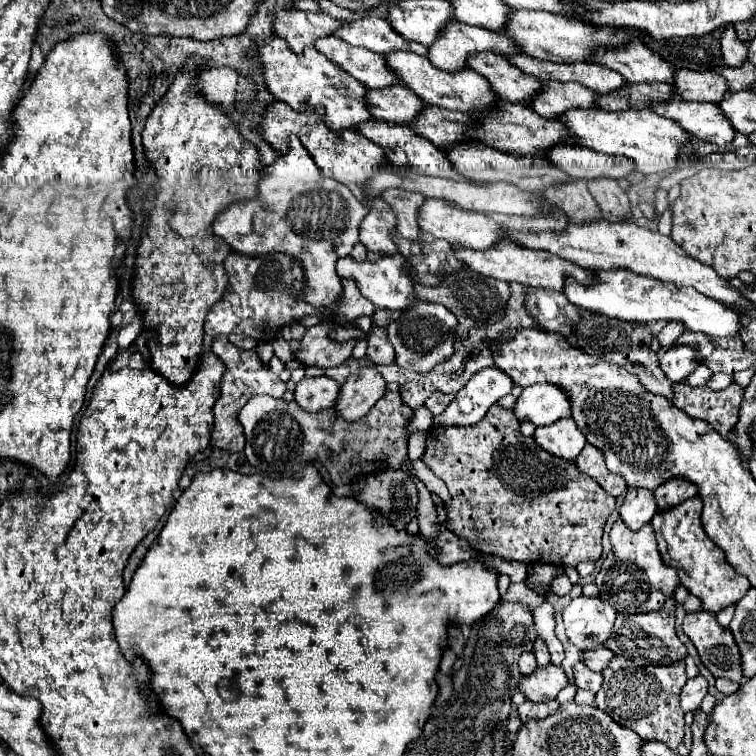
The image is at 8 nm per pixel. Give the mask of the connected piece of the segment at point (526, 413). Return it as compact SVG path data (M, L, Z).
M550 383L530 385L516 399L516 417L538 425L550 425L558 419L570 417L570 397L564 389Z

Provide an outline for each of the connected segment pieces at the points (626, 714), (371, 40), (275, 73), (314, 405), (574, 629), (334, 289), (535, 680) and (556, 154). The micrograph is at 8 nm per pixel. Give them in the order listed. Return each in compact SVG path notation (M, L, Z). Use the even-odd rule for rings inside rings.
M616 657L604 671L602 689L596 693L596 707L610 713L620 725L634 729L642 739L662 741L676 749L684 739L684 711L680 709L680 691L686 683L684 661L678 665L636 665L630 659Z
M366 15L352 23L344 23L342 29L338 29L334 35L350 45L360 45L382 55L388 55L392 51L410 51L422 57L428 55L426 45L406 41L392 29L386 19L378 19L376 15Z
M272 37L270 45L260 47L258 53L266 67L264 79L266 79L270 93L278 101L288 103L294 111L300 111L302 103L312 105L312 107L320 105L320 107L324 107L326 123L330 125L330 129L334 129L338 133L342 133L346 129L356 131L358 125L362 125L366 121L374 121L374 117L368 113L368 105L366 105L366 95L368 95L366 85L362 85L360 81L350 77L344 69L340 69L334 61L324 57L314 47L306 49L306 53L302 53L302 55L296 55L290 51L290 47L286 45L284 39Z
M322 375L322 377L304 377L296 385L296 403L306 411L322 411L334 407L338 401L340 383Z
M578 597L564 609L564 625L570 643L578 649L588 651L606 645L612 625L616 621L616 611L602 599Z
M290 137L290 151L276 159L262 175L258 209L256 201L234 203L218 215L212 231L226 239L234 251L244 255L262 255L270 251L292 255L302 263L306 277L306 287L300 297L316 309L334 311L342 291L334 265L338 259L350 255L358 243L360 221L366 213L366 207L358 203L354 193L346 185L324 177L300 139ZM256 211L258 217L266 217L262 223L256 223Z
M550 665L546 669L536 669L530 677L522 677L520 691L530 701L550 701L570 683L562 665Z
M556 145L548 159L574 179L608 177L618 181L636 171L630 157L610 157L606 153L594 153L592 149L572 145Z

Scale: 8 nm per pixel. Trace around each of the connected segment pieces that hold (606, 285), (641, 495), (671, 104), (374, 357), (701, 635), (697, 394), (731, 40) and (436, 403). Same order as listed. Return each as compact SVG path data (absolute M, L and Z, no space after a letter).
M614 269L610 273L596 271L596 275L600 283L592 287L582 287L572 279L566 281L564 295L572 305L584 307L592 313L644 325L652 321L676 321L688 331L700 331L710 337L740 337L740 333L744 331L738 313L726 309L726 305L718 305L718 301L710 301L710 297L698 293L696 289L670 285L654 277L642 277L638 273L630 273L628 269Z
M628 489L626 499L620 507L620 517L632 531L638 531L646 523L650 523L656 511L658 511L658 505L652 491Z
M676 97L666 101L666 105L658 105L656 113L678 121L696 139L714 143L718 147L726 147L736 137L736 129L716 103L682 101Z
M372 327L368 333L368 359L378 365L395 364L395 353L386 337L386 329Z
M688 613L682 623L682 629L692 639L702 663L716 679L724 677L734 683L742 681L740 647L734 641L732 631L722 627L716 621L714 613Z
M684 383L674 385L674 405L688 413L690 417L702 419L712 425L722 437L728 437L734 423L738 421L738 405L742 399L742 387L730 385L722 391L712 391L706 387L684 387Z
M726 25L722 35L722 57L728 67L740 67L748 59L748 47L746 43L738 41L732 25Z
M436 391L436 393L432 393L432 397L426 401L426 407L428 407L434 415L440 415L440 413L450 405L452 399L454 399L454 395L446 395L446 393Z

